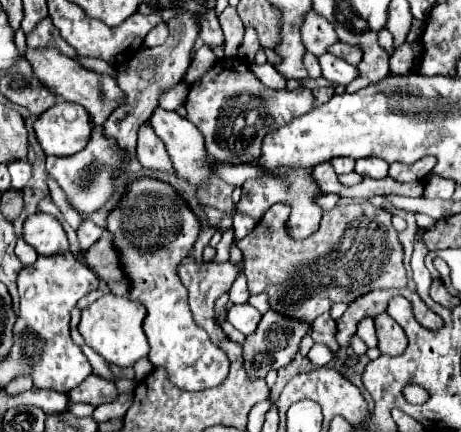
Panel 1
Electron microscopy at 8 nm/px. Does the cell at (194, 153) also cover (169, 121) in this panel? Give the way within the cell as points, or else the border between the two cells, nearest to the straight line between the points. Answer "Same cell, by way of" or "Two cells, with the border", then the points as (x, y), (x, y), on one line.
Same cell, by way of (185, 135)

